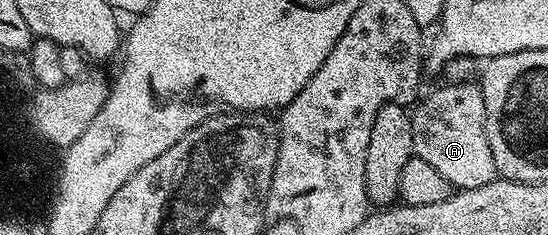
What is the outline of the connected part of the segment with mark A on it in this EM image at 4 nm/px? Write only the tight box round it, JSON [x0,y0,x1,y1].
[411,83,498,189]

